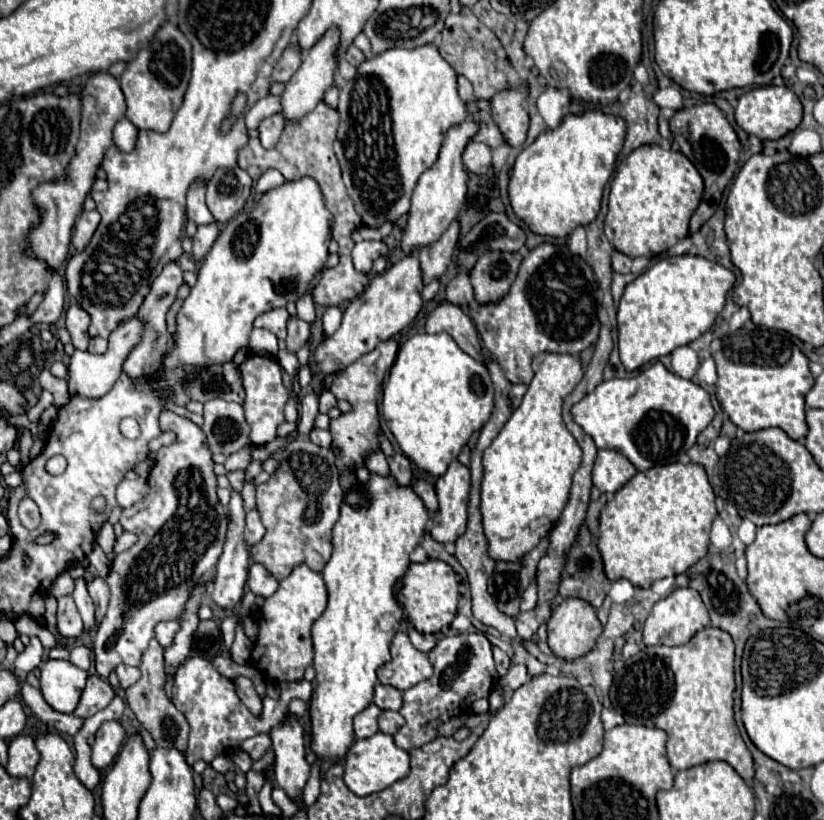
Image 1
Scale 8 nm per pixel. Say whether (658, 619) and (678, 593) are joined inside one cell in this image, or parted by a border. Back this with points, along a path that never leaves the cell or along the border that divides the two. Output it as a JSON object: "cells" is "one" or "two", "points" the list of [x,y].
{"cells":"one","points":[[677,618]]}

